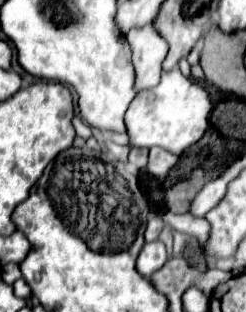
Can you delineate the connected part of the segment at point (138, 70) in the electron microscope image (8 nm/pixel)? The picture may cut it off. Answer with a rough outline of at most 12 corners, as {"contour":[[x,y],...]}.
{"contour":[[153,29],[127,35],[135,89],[155,87],[167,43]]}

